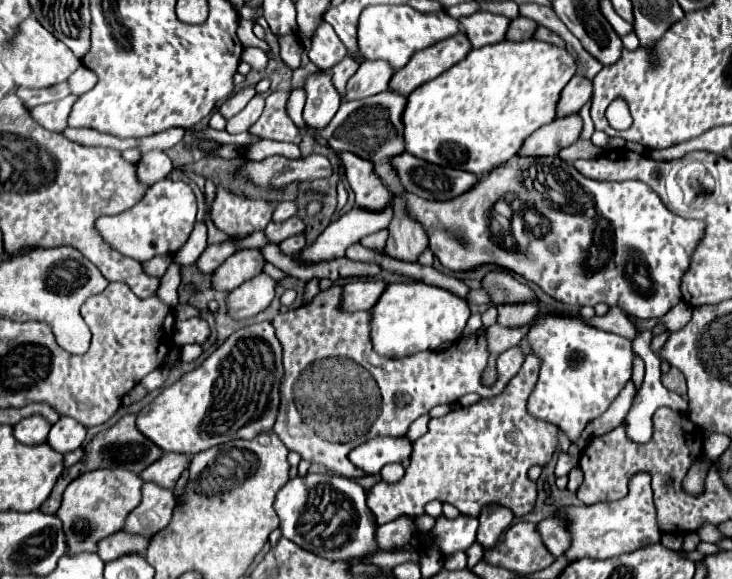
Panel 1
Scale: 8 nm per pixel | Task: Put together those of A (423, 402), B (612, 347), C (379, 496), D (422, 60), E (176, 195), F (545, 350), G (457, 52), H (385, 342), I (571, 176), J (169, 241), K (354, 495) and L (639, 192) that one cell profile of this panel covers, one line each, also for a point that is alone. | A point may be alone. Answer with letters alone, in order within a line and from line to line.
A
B F
C
D G
E J
H
I L
K

